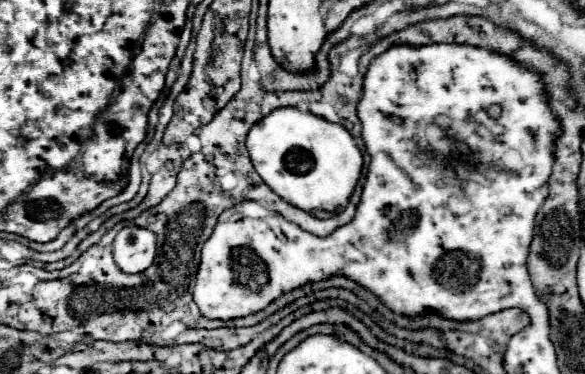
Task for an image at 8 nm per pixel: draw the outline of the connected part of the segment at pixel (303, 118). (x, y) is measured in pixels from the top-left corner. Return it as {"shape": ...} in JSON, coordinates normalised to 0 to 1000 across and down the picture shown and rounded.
{"shape":[[[475,286],[438,324],[424,350],[421,398],[434,452],[468,516],[544,586],[574,575],[578,553],[585,564],[615,479],[619,409],[602,361],[585,334],[509,286]]]}

